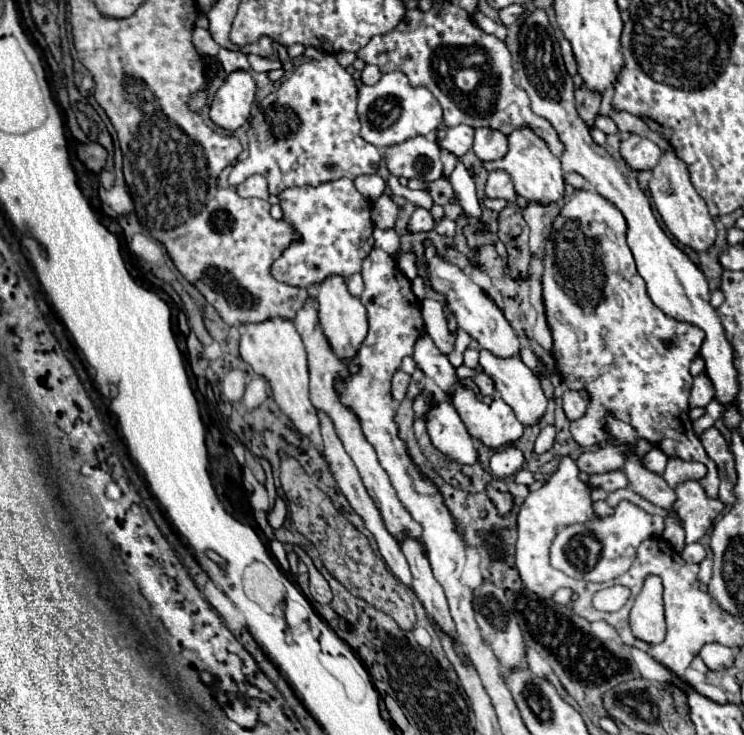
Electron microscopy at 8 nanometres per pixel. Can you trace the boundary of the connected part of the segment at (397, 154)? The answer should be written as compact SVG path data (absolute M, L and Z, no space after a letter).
M412 137L404 143L382 149L388 171L394 177L436 181L442 177L442 161L438 143L428 137Z

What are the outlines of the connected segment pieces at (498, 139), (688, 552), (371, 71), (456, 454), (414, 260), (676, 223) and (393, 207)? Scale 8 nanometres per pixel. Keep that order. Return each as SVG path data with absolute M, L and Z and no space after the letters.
M480 127L476 129L472 149L482 161L492 161L492 159L504 157L504 151L508 151L508 141L502 131L492 127Z
M690 543L684 547L684 551L680 553L688 563L700 563L706 557L706 549L702 547L702 543Z
M366 65L364 71L362 71L362 81L364 81L366 85L374 85L374 83L378 83L380 77L382 77L382 73L380 73L380 69L378 69L376 65Z
M448 399L434 401L428 407L428 435L438 451L448 455L458 463L476 463L478 453L474 449L474 441L468 435L458 411L452 407Z
M402 253L398 259L398 267L400 271L404 271L404 275L412 281L418 277L418 255L416 253Z
M670 147L664 151L660 163L652 169L652 179L650 179L648 189L650 189L656 211L660 213L664 225L680 243L690 245L694 251L706 251L714 243L714 239L716 239L714 221L708 213L704 199L698 195L698 191L692 185L688 165L680 159L676 149Z
M382 193L382 195L374 201L374 205L372 205L374 225L380 227L380 229L394 227L396 215L398 215L398 205L392 201L392 197L390 197L388 193Z

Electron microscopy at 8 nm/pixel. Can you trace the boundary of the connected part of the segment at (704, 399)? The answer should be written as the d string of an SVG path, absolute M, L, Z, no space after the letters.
M702 371L690 391L690 407L706 407L714 399L714 383L706 371Z

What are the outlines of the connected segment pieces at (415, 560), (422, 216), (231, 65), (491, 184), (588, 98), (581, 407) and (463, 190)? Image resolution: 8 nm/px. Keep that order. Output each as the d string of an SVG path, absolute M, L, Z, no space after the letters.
M406 535L402 539L402 551L410 563L412 575L414 575L414 593L424 605L426 613L450 635L456 635L456 629L452 627L452 615L448 609L448 601L444 595L442 585L432 575L432 567L428 563L428 555L424 551L424 545L416 539Z
M416 207L410 217L408 231L410 233L428 233L432 229L434 229L432 213L424 207Z
M220 49L218 53L222 67L226 69L226 73L234 73L234 71L250 71L250 61L244 53L240 51L228 51L228 49Z
M492 171L486 181L486 195L490 199L502 197L506 201L516 201L516 189L512 177L506 171Z
M582 83L582 85L576 89L576 99L578 99L576 107L578 107L578 111L580 111L580 117L588 123L588 127L592 127L594 117L596 117L598 107L600 107L600 95L598 95L598 91L592 91L592 89L588 89L588 87Z
M564 391L564 397L562 397L562 407L564 407L564 413L570 421L574 419L580 419L586 409L588 409L588 401L586 397L580 393L580 391Z
M458 161L454 173L450 175L450 183L454 187L456 201L462 205L462 209L468 211L472 217L480 219L484 213L484 207L476 195L476 185L474 185L474 181L472 181L472 177L462 161Z

